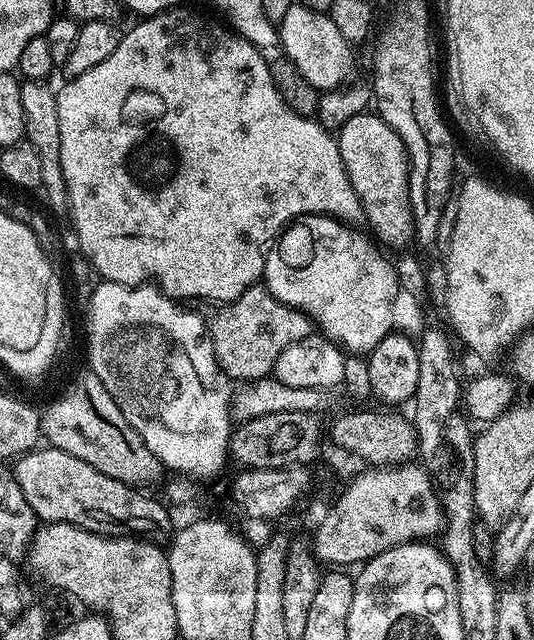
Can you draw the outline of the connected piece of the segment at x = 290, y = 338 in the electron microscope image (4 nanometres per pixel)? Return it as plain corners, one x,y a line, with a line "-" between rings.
262,285
248,288
240,298
219,306
217,311
218,320
209,324
208,334
214,342
218,364
223,373
234,381
267,378
284,349
288,349
288,345
296,345
296,341
304,341
304,337
312,333
312,320
304,312
281,303

